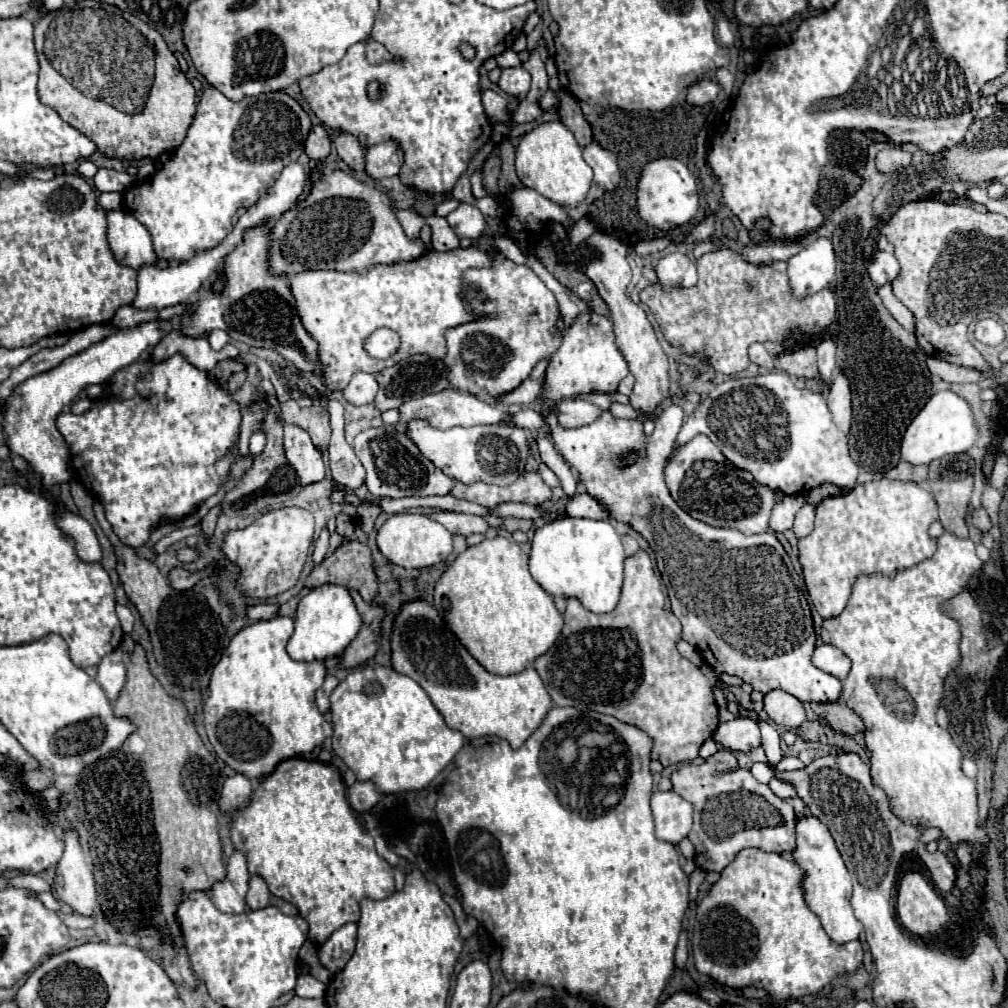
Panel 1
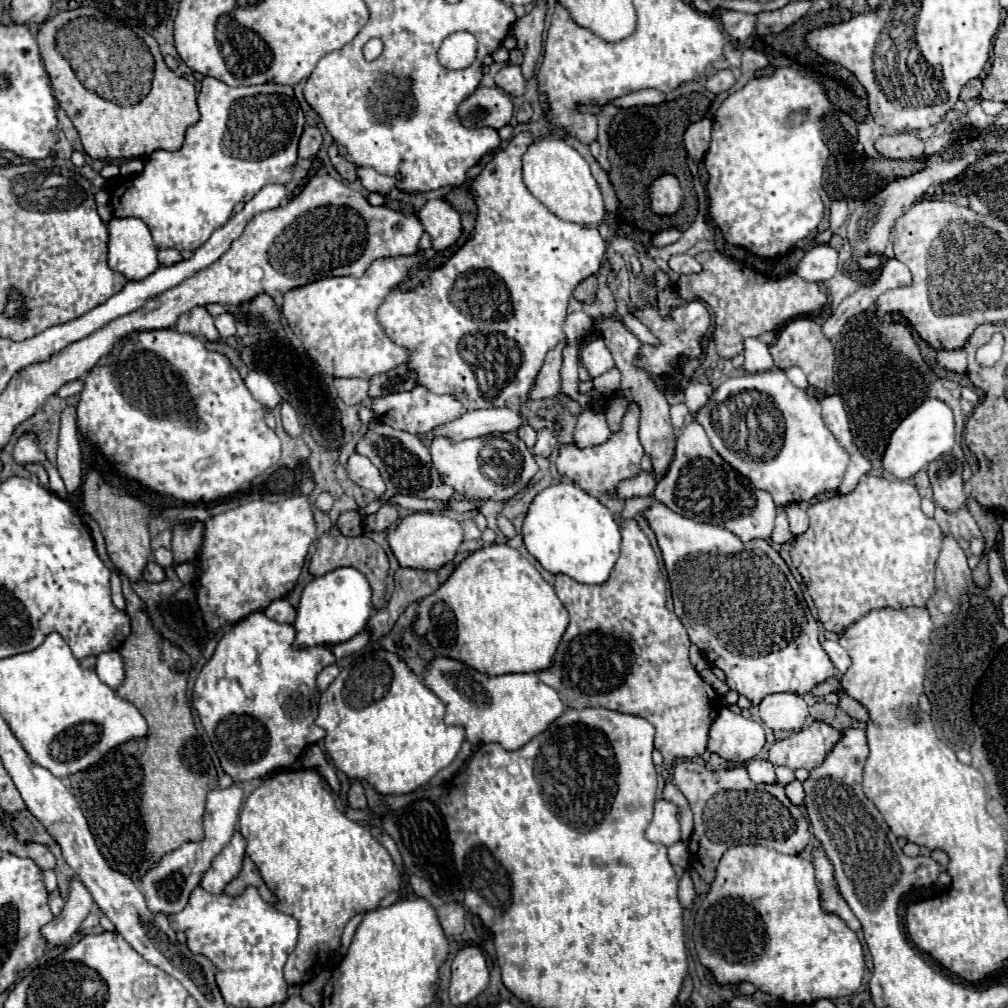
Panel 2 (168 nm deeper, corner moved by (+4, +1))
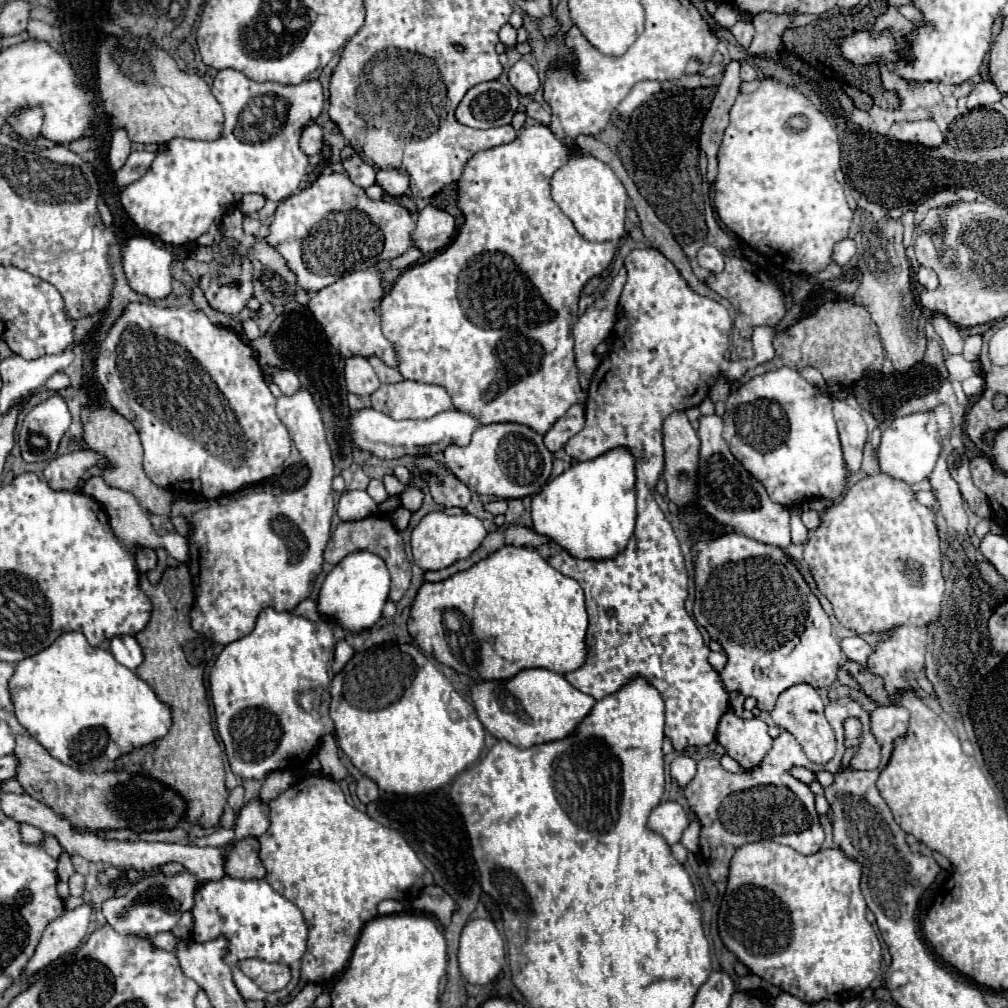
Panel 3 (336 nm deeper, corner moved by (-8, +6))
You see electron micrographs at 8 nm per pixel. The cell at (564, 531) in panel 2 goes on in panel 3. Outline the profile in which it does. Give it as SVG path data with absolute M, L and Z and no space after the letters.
M618 446L594 460L574 462L558 478L550 480L542 492L532 498L532 522L538 534L548 536L572 556L612 558L620 554L636 520L636 456Z

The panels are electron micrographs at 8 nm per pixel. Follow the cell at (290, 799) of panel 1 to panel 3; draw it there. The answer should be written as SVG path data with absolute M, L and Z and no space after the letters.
M310 776L270 802L270 828L258 838L260 860L266 868L264 880L294 902L304 914L308 926L308 948L302 958L300 978L308 984L330 984L340 976L350 960L352 948L362 926L378 914L378 904L386 898L410 900L424 888L424 864L410 844L392 828L372 820L366 812L346 804L344 792L328 776Z

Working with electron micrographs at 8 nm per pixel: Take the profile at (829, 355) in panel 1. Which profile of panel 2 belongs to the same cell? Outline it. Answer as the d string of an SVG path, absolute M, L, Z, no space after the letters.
M898 259L884 261L880 271L868 283L864 283L856 295L846 297L838 305L838 309L828 317L828 321L822 325L824 337L834 339L850 317L866 311L884 291L904 287L908 285L908 281L912 281L912 277L910 277L910 269L904 263L900 263Z

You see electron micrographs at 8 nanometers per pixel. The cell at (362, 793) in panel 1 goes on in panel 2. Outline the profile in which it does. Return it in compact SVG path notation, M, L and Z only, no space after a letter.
M356 781L352 783L350 791L348 791L348 803L352 809L366 809L366 795L364 795L364 787Z

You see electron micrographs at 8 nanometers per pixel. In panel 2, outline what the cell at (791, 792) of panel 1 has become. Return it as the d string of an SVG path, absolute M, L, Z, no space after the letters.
M794 779L794 781L788 783L788 785L784 785L784 791L786 791L786 797L788 797L794 805L800 805L800 803L804 801L804 789L802 789L802 785L800 785L798 779Z

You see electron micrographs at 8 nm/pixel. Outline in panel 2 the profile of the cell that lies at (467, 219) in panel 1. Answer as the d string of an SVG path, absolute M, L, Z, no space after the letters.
M446 199L428 201L420 213L424 229L432 237L432 245L436 249L446 249L454 245L462 235L462 217Z

